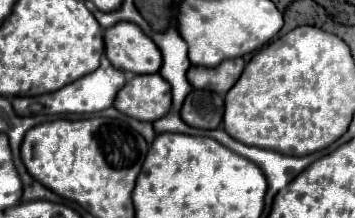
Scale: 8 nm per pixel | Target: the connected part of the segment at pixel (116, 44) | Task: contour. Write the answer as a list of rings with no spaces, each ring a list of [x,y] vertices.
[[[117,23],[105,33],[105,55],[113,67],[135,75],[151,75],[161,69],[159,47],[135,25]]]

